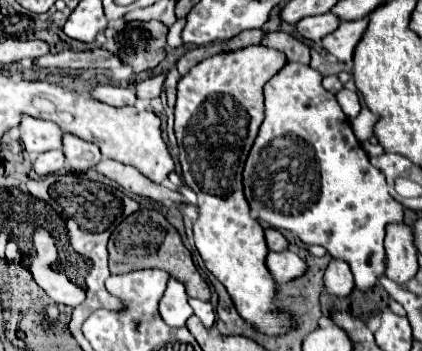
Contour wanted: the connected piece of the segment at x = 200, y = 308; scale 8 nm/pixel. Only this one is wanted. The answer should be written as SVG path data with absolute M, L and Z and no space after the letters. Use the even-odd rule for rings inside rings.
M190 299L190 305L194 309L194 315L204 323L204 327L212 327L214 323L214 311L210 303L204 303L200 299Z

